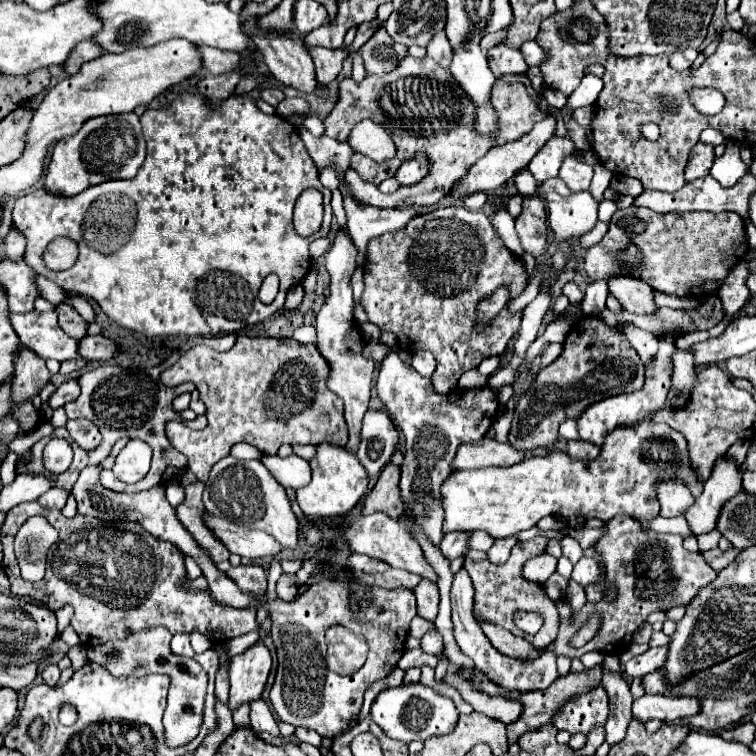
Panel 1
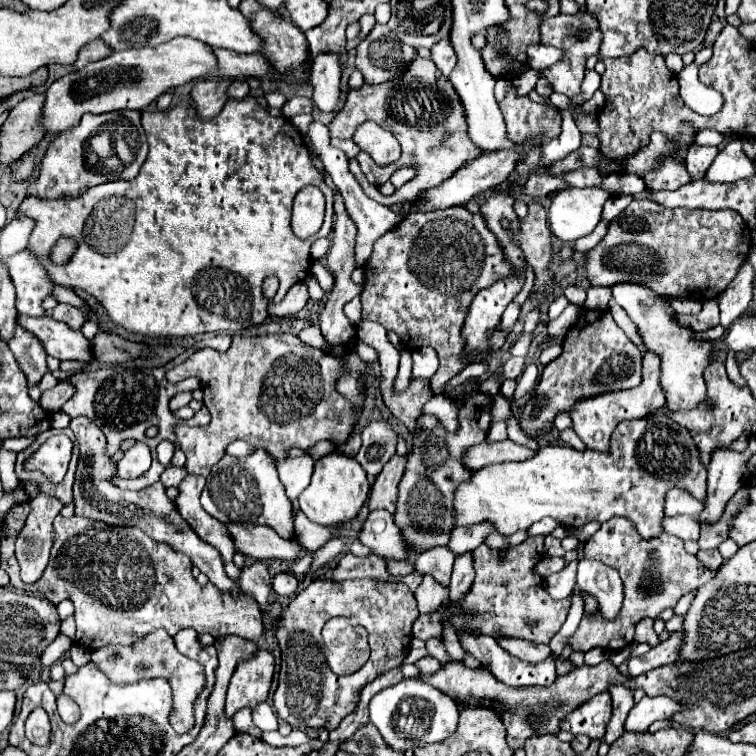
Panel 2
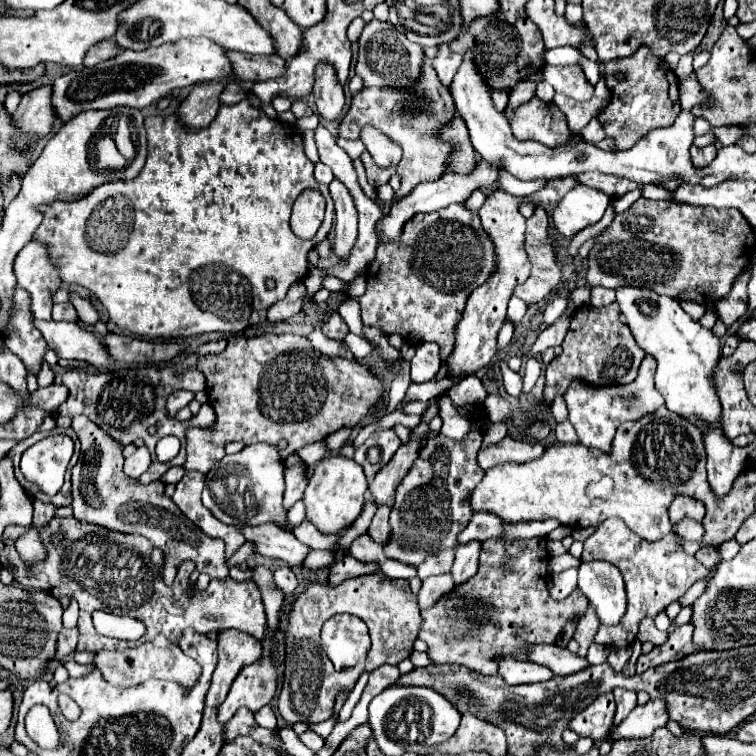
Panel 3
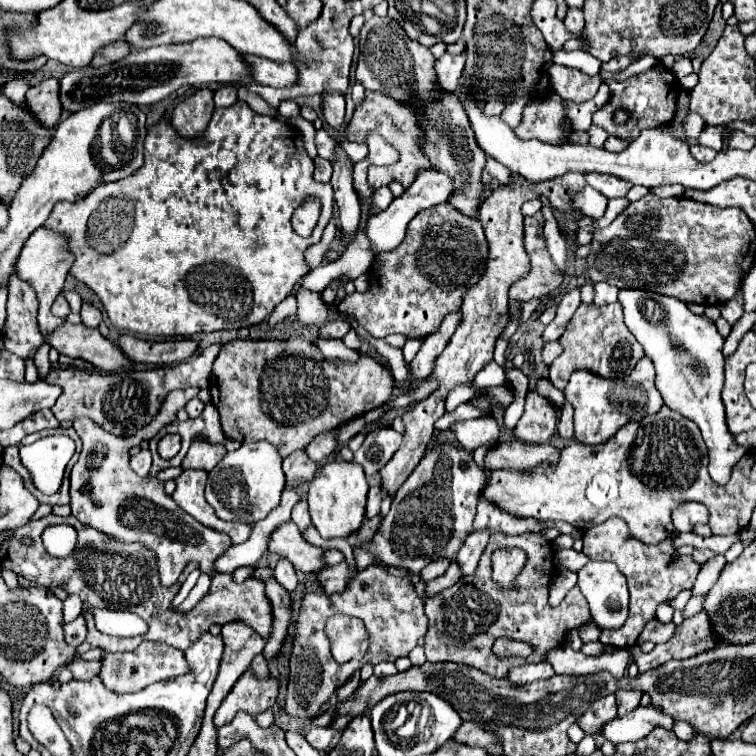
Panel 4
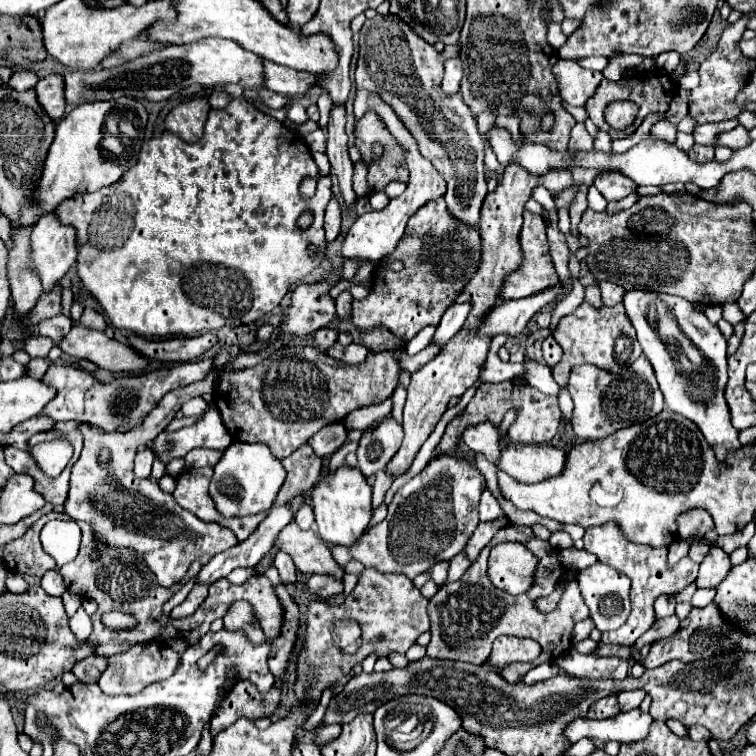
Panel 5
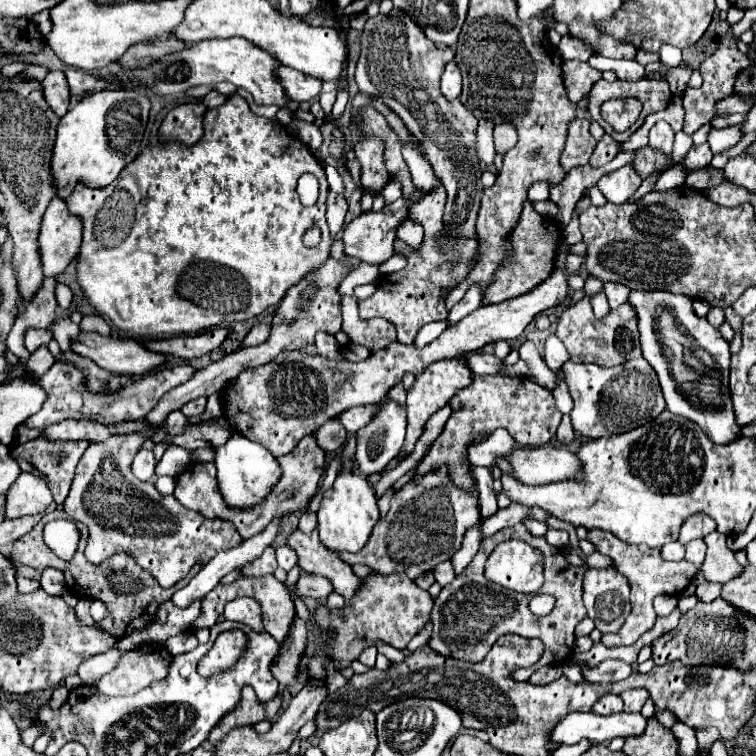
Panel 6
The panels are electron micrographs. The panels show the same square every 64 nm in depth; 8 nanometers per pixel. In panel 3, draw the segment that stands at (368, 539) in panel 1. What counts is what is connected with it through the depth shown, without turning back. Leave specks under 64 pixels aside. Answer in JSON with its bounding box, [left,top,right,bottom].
[368,504,390,544]

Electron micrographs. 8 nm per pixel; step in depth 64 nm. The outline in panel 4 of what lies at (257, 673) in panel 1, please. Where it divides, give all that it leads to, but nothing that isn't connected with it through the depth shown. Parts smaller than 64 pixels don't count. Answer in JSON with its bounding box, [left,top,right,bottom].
[214,672,278,728]

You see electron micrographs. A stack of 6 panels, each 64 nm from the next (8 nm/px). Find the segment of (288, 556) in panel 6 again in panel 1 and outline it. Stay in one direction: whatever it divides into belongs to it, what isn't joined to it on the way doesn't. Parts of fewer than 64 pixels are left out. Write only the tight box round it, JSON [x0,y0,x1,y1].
[276,574,298,600]

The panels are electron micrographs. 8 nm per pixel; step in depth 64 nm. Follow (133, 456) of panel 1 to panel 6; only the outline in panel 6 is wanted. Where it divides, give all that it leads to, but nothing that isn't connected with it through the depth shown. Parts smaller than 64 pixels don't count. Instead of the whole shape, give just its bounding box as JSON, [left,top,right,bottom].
[132,448,156,482]

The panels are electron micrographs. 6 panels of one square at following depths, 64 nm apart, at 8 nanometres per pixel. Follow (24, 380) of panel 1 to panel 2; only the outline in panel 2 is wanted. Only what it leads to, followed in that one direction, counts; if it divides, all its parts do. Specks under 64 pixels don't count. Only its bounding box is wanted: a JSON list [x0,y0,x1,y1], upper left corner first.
[8,326,48,386]

